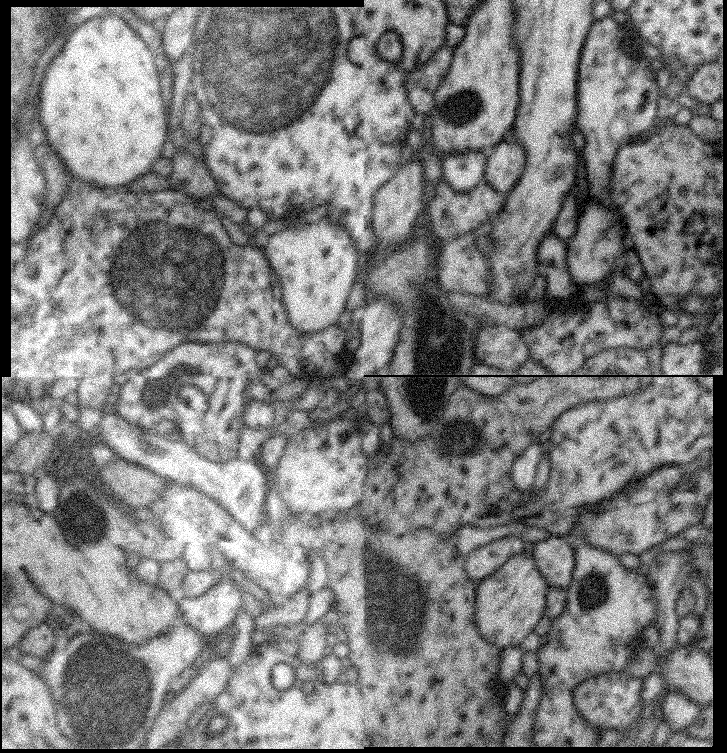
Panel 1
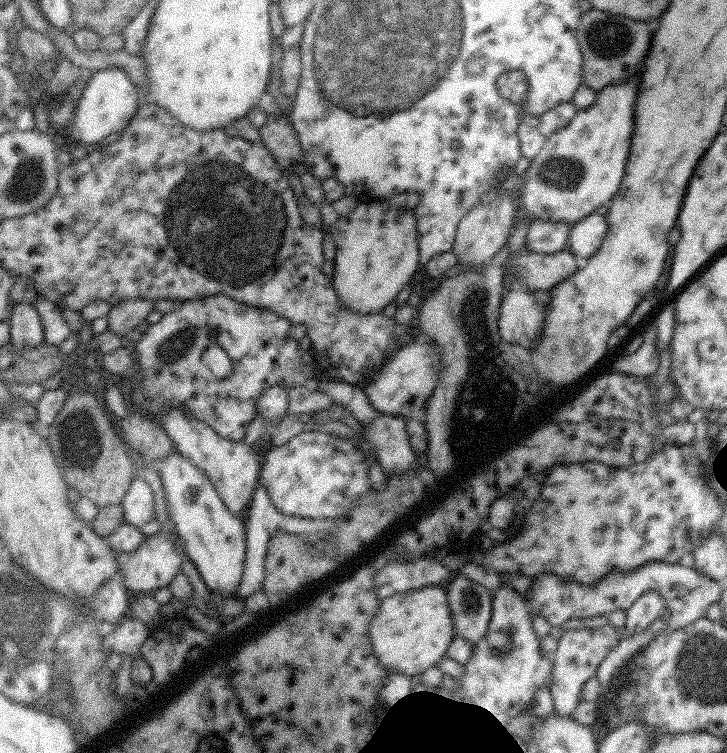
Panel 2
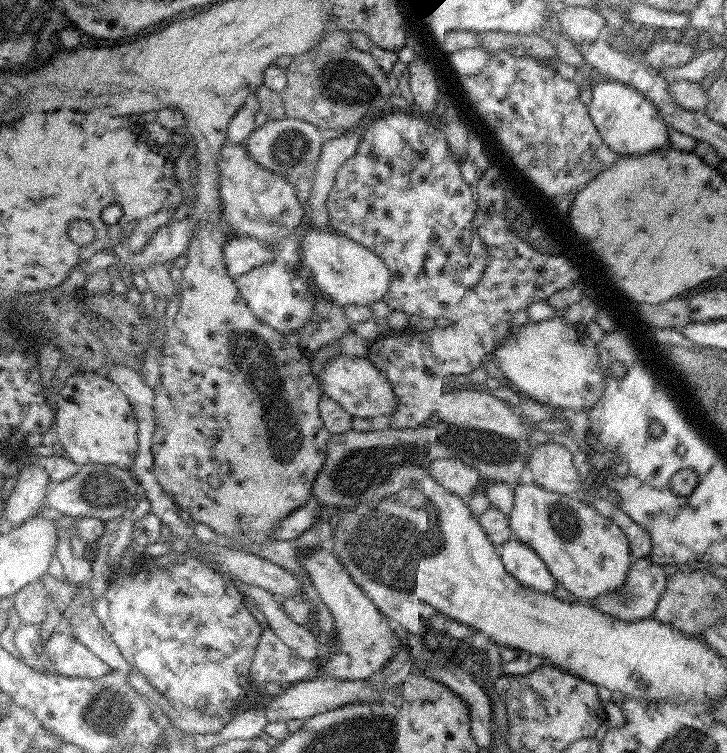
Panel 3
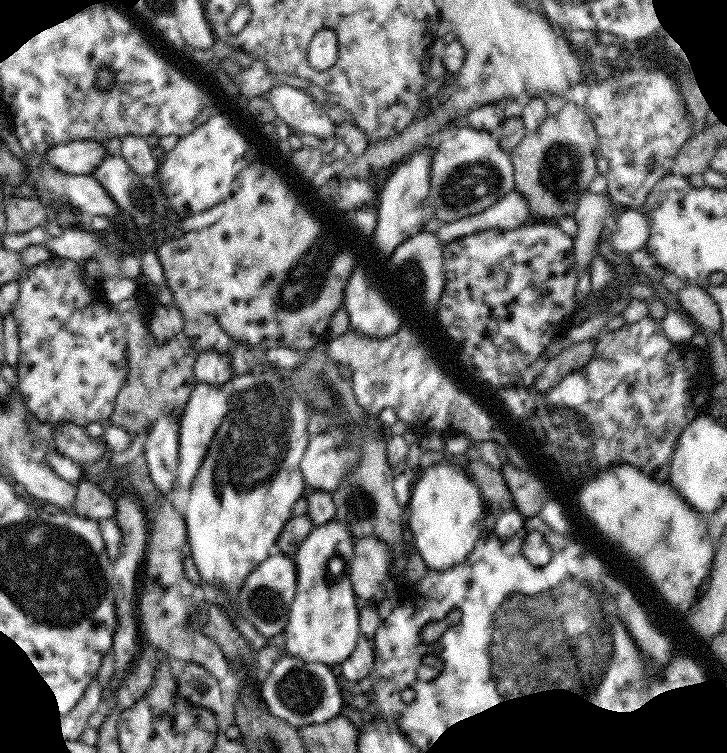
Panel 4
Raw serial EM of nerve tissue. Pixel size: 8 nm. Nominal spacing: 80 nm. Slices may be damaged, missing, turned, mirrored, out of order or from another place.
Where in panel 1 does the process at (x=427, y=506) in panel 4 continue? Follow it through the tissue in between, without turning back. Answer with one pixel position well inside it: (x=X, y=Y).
(x=315, y=263)

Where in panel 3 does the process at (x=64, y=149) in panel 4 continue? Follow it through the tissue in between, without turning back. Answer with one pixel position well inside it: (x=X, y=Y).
(x=33, y=486)

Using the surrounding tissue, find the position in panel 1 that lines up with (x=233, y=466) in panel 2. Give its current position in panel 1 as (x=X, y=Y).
(x=238, y=493)

